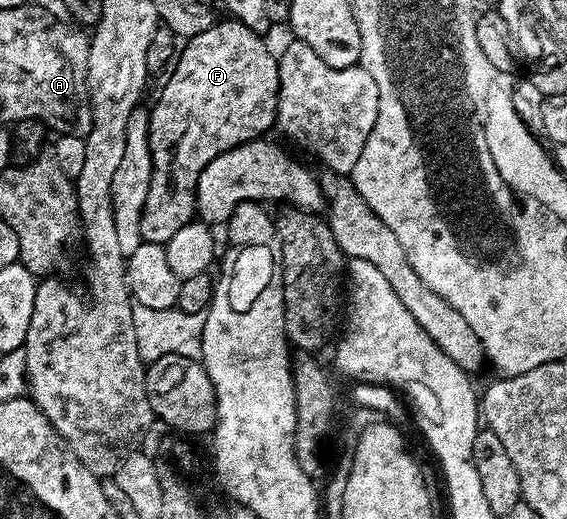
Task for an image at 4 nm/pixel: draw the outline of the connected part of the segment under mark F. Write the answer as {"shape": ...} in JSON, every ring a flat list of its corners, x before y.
{"shape":[[226,17,226,20,216,21,204,33,194,35,185,40,186,48,179,50,176,55,176,62,169,72,170,80,162,87,162,92,158,95,154,107,149,108,150,112,150,152,152,153,152,181,148,185,148,197,144,201,144,209,140,217,140,237,143,243,165,244,166,240,171,239,184,225,188,225,195,218,196,208,194,205,194,194,196,185,200,181,200,173,220,153,231,151,234,147,239,147,242,143,251,142,259,137,265,136,269,127,275,126,278,118,278,60,275,52,270,52,266,48,266,43,262,40,263,36,259,32,248,29,240,20,233,17]]}

